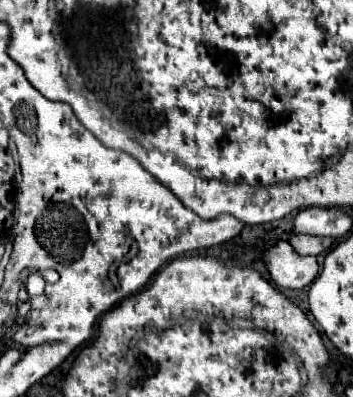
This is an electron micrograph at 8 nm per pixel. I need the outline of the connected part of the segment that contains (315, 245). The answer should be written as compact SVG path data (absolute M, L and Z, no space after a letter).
M293 234L289 244L303 256L319 256L333 246L333 238L329 236L309 236L309 234Z

